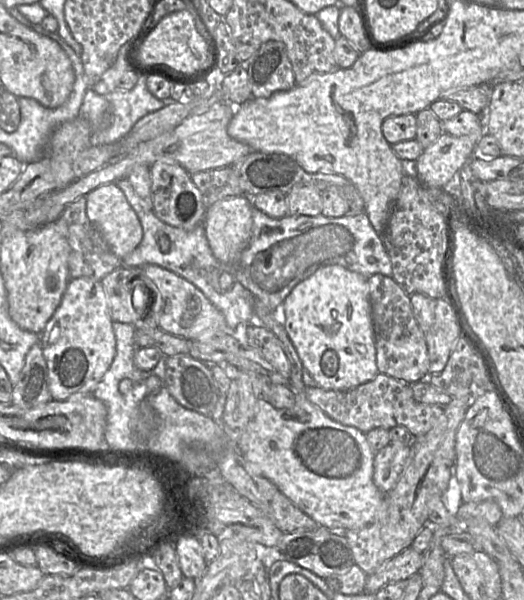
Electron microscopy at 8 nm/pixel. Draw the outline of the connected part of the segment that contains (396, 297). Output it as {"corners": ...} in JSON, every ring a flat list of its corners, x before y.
{"corners":[[374,274,367,279,379,373,405,381,418,382,429,371,427,343,410,302,410,295,390,276]]}

